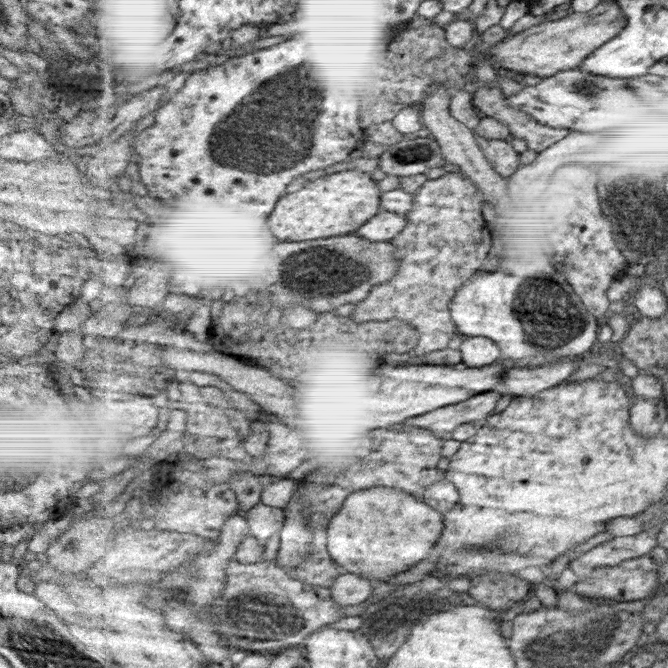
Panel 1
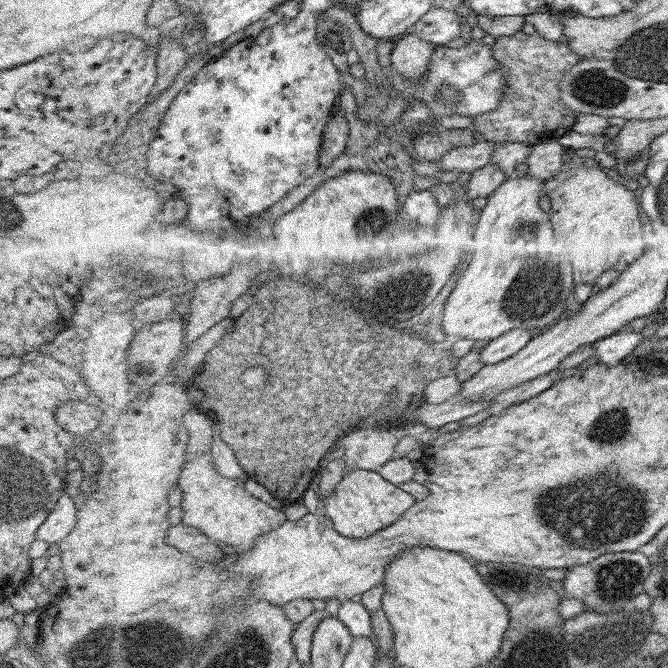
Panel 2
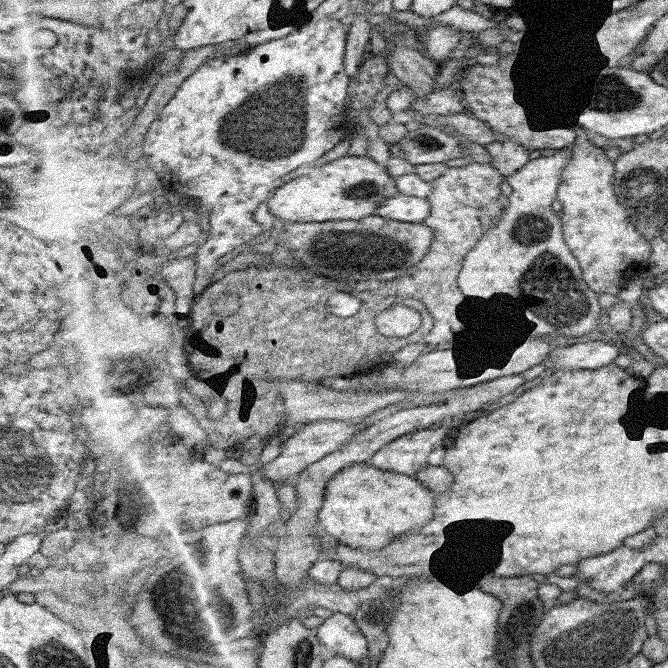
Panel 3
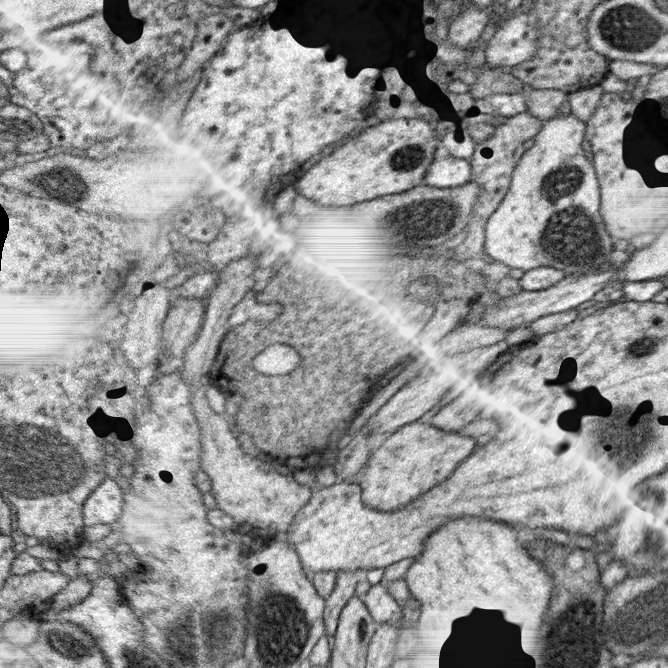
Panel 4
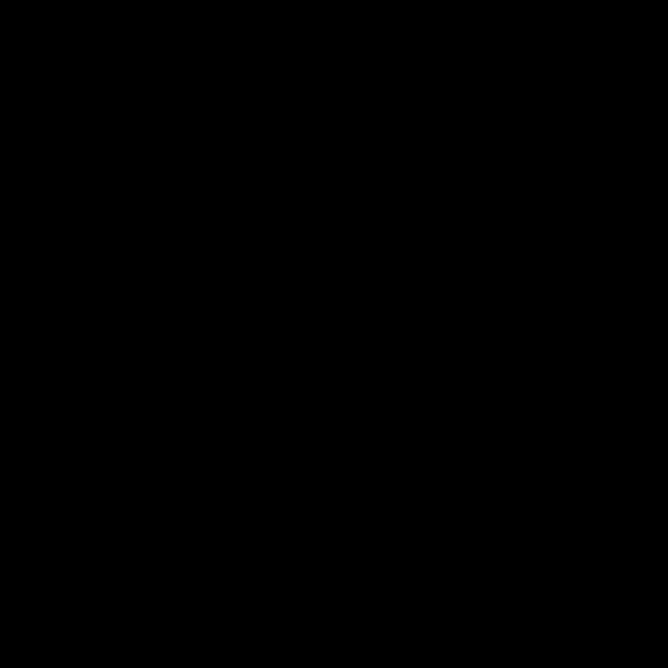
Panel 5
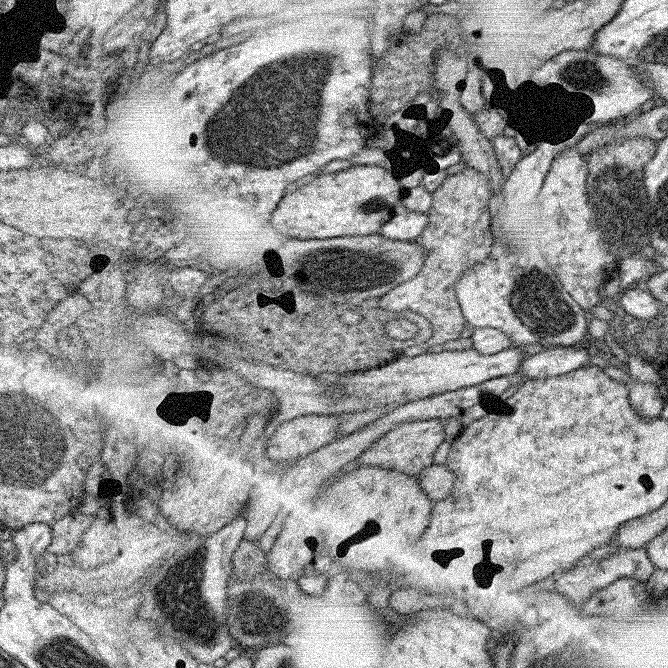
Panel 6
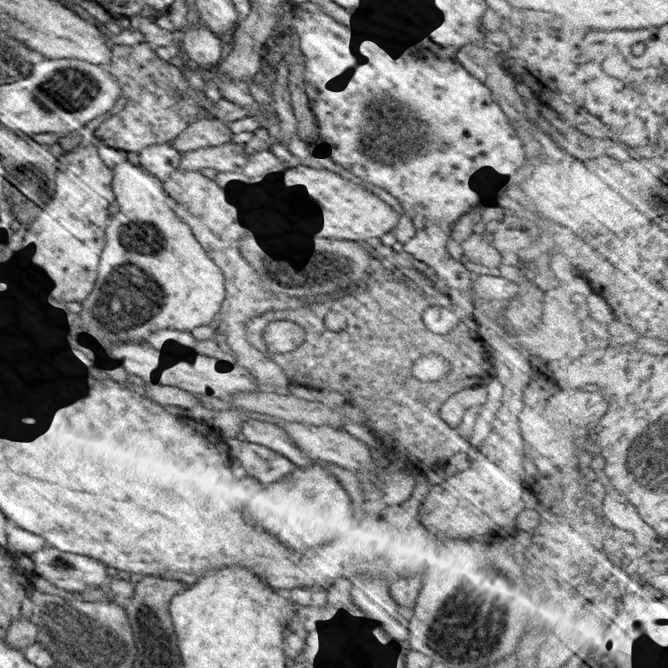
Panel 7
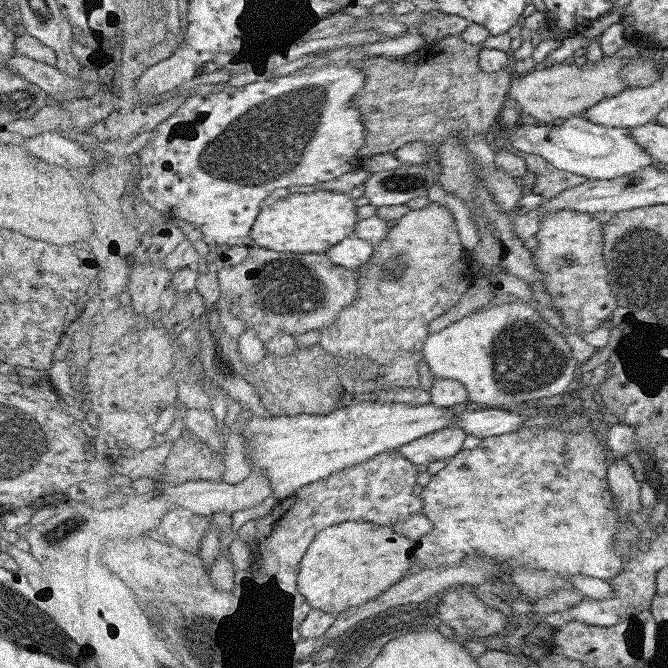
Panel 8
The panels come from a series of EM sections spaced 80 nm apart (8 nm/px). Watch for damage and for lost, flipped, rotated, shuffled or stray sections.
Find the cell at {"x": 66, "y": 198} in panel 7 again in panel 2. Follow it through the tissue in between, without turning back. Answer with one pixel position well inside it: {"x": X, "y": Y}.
{"x": 598, "y": 221}

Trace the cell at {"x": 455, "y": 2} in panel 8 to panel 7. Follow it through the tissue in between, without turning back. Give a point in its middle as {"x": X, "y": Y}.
{"x": 212, "y": 2}

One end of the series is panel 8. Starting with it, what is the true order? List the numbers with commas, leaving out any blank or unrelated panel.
8, 1, 6, 3, 7, 4, 2

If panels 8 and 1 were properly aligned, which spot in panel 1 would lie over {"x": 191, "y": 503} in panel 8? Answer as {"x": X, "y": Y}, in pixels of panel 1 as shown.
{"x": 209, "y": 479}

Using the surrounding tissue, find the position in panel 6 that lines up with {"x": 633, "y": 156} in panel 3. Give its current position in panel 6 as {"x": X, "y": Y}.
{"x": 612, "y": 147}

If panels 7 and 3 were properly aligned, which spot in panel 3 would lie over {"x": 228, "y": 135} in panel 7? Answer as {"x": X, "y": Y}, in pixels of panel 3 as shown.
{"x": 431, "y": 127}

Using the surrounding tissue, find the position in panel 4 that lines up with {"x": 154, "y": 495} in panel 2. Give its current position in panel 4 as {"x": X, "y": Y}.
{"x": 188, "y": 479}

